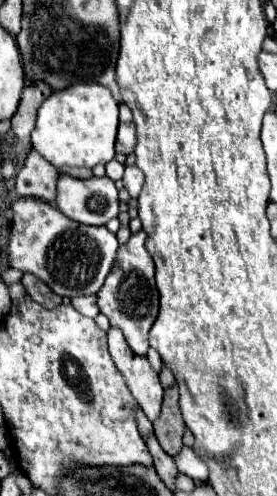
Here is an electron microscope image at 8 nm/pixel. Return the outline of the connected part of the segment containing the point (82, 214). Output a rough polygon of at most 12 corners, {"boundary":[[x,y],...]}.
{"boundary":[[60,175],[56,207],[86,225],[118,217],[110,177]]}

